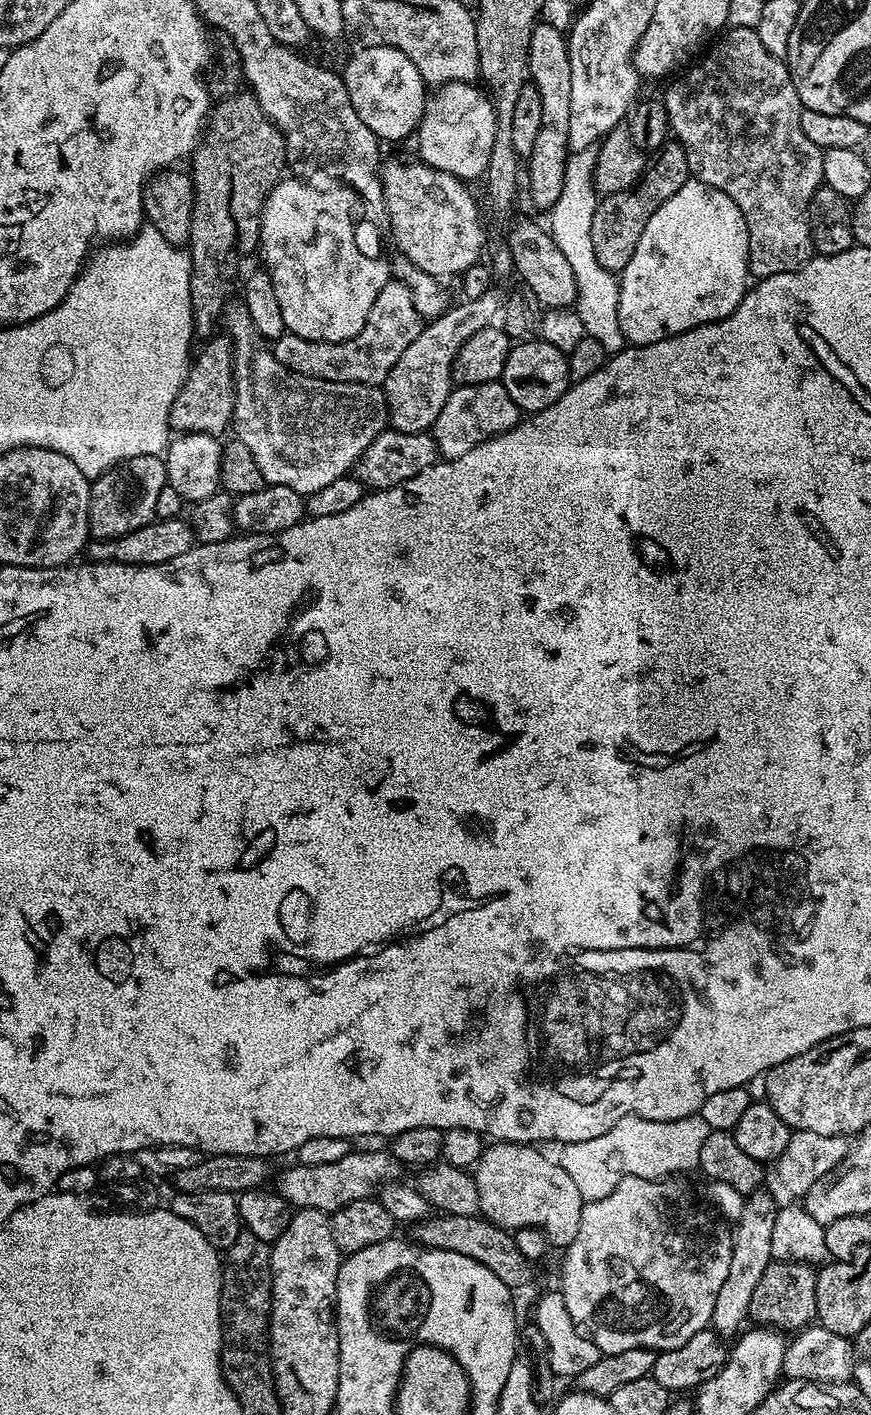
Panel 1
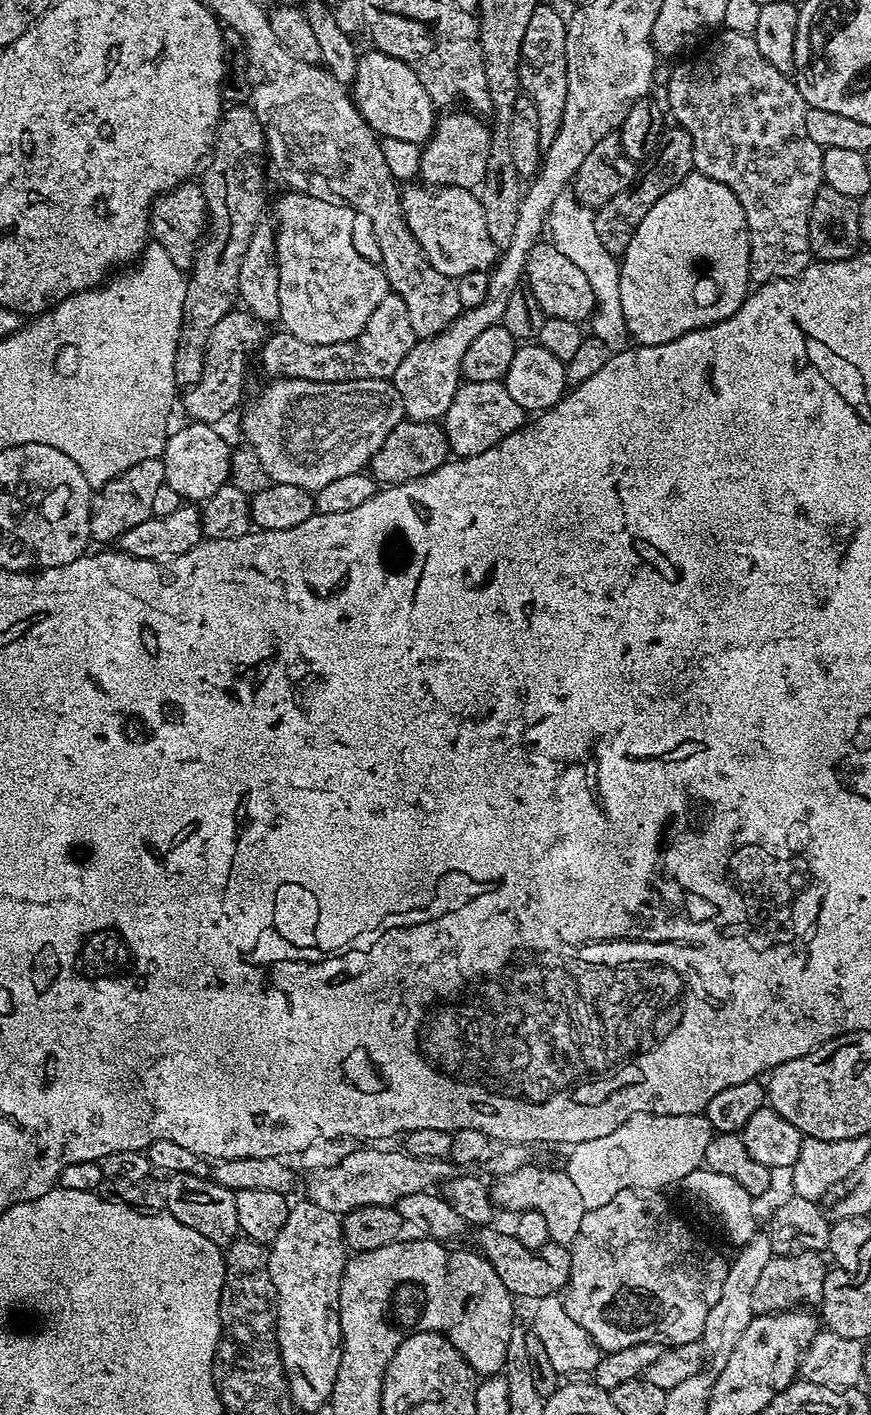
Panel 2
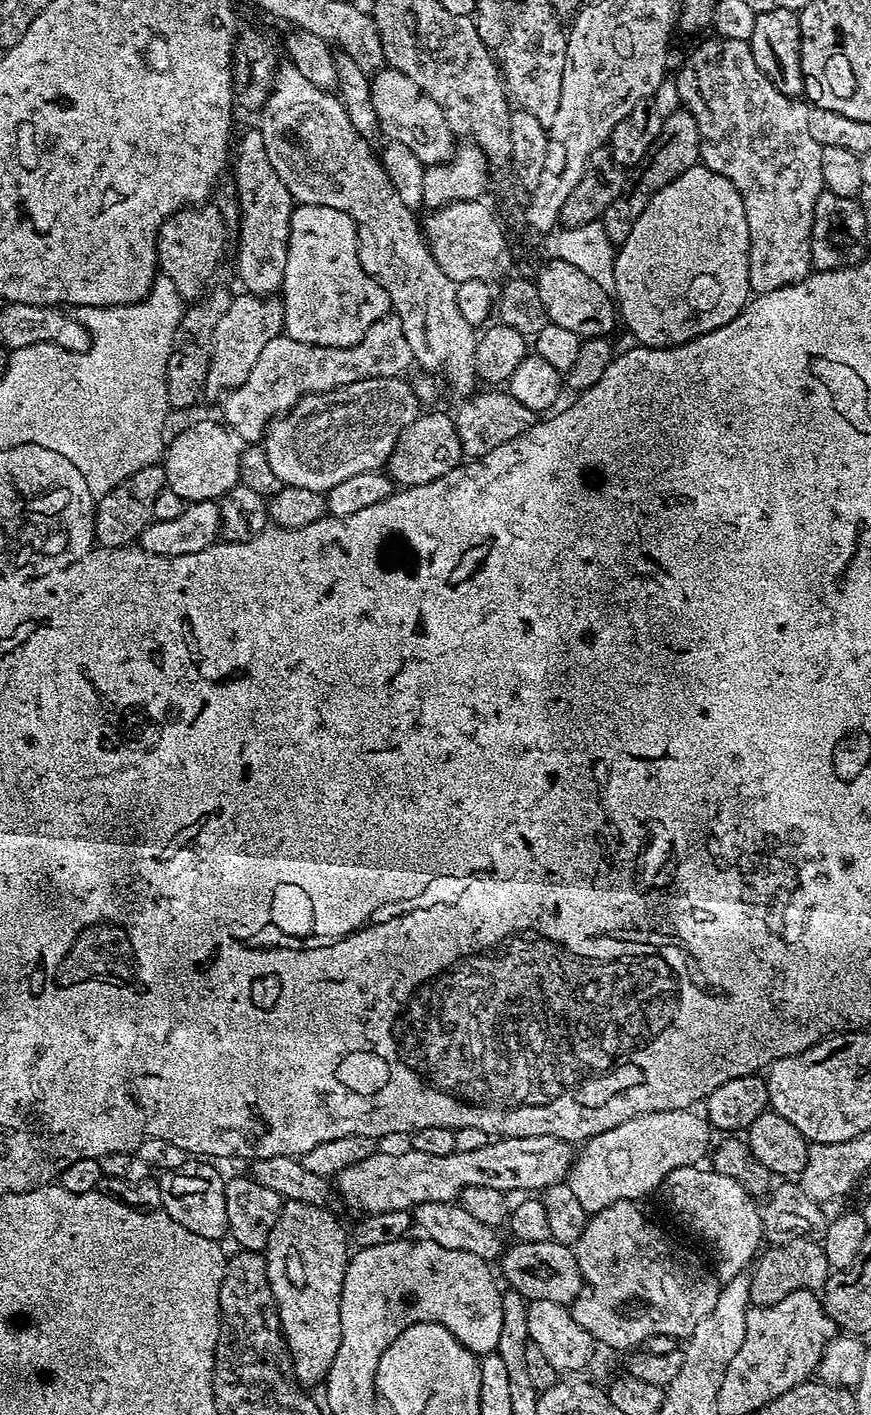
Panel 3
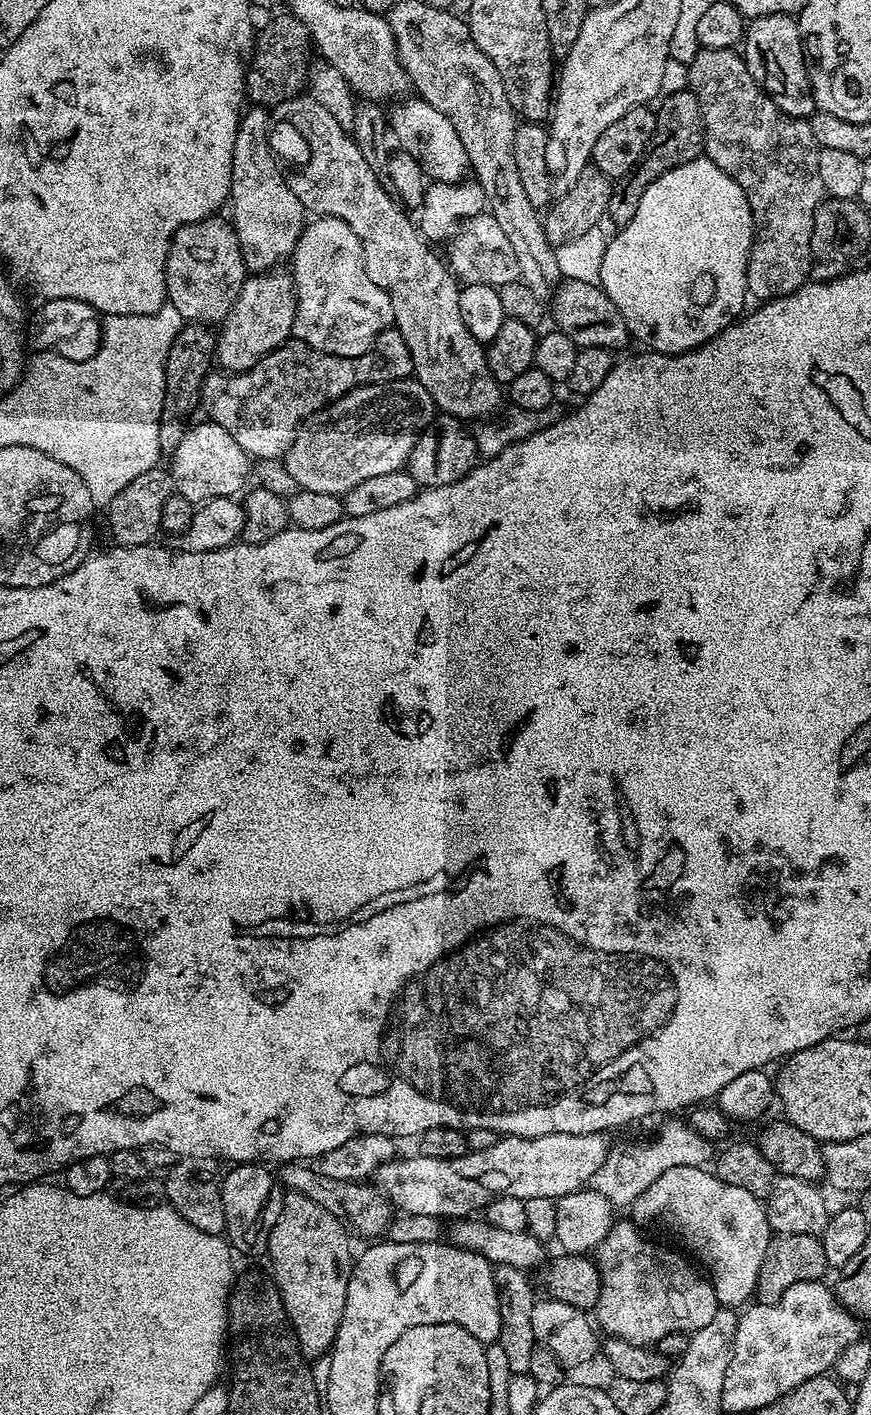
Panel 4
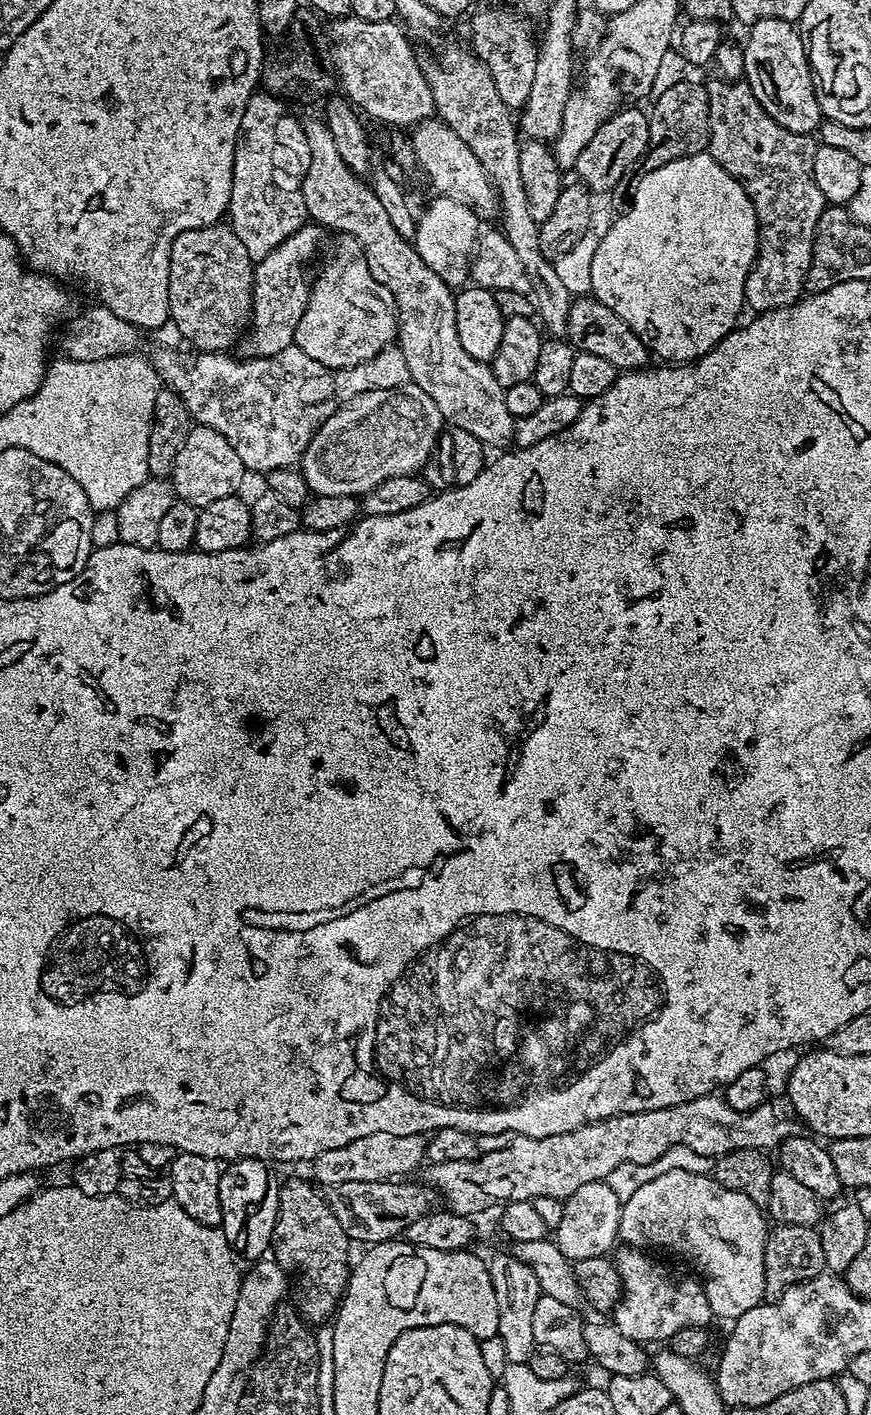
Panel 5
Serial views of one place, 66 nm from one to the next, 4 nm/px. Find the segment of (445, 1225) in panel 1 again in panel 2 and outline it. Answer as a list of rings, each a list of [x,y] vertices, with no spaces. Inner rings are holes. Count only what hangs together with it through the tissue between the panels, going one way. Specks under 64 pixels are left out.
[[[480,1226],[475,1232],[475,1247],[485,1260],[492,1263],[498,1278],[502,1278],[502,1286],[506,1286],[506,1290],[513,1297],[525,1296],[529,1302],[535,1302],[544,1296],[563,1293],[567,1289],[572,1254],[565,1245],[550,1242],[546,1246],[527,1248],[522,1246],[522,1242],[518,1242],[518,1238],[511,1231],[499,1232],[496,1226]]]

